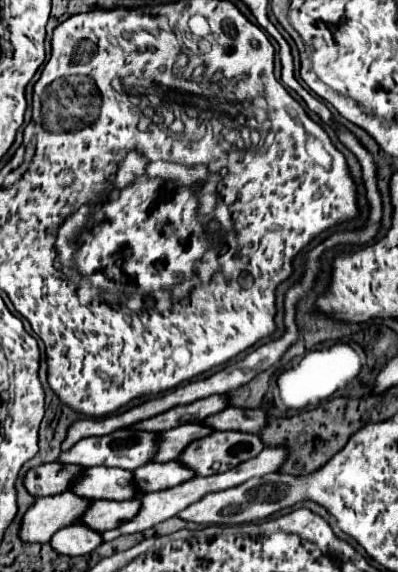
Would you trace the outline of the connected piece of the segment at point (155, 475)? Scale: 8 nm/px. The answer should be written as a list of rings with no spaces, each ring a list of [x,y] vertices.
[[[178,461],[148,463],[138,467],[132,475],[134,475],[134,485],[138,489],[138,495],[170,489],[194,477],[194,473],[186,471],[186,467],[182,467]]]

